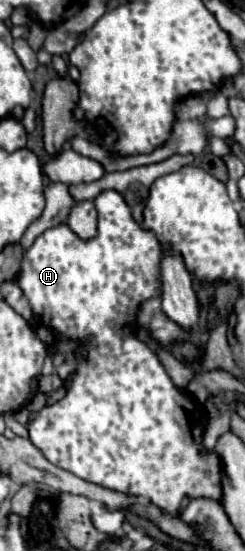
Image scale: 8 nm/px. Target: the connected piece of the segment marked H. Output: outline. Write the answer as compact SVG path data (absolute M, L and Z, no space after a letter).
M102 191L94 203L98 209L96 237L84 241L66 223L50 227L24 253L16 275L16 283L32 311L50 319L52 329L60 337L82 341L82 347L76 353L78 365L66 385L66 395L52 407L38 411L36 419L28 425L30 441L50 463L76 477L124 495L144 497L172 515L178 513L184 497L210 497L222 501L220 457L214 451L204 451L202 445L204 427L208 423L206 409L200 409L200 405L196 409L192 395L188 397L186 391L180 391L172 383L158 355L130 333L142 299L152 299L158 291L160 241L152 231L134 221L130 207L118 191Z

